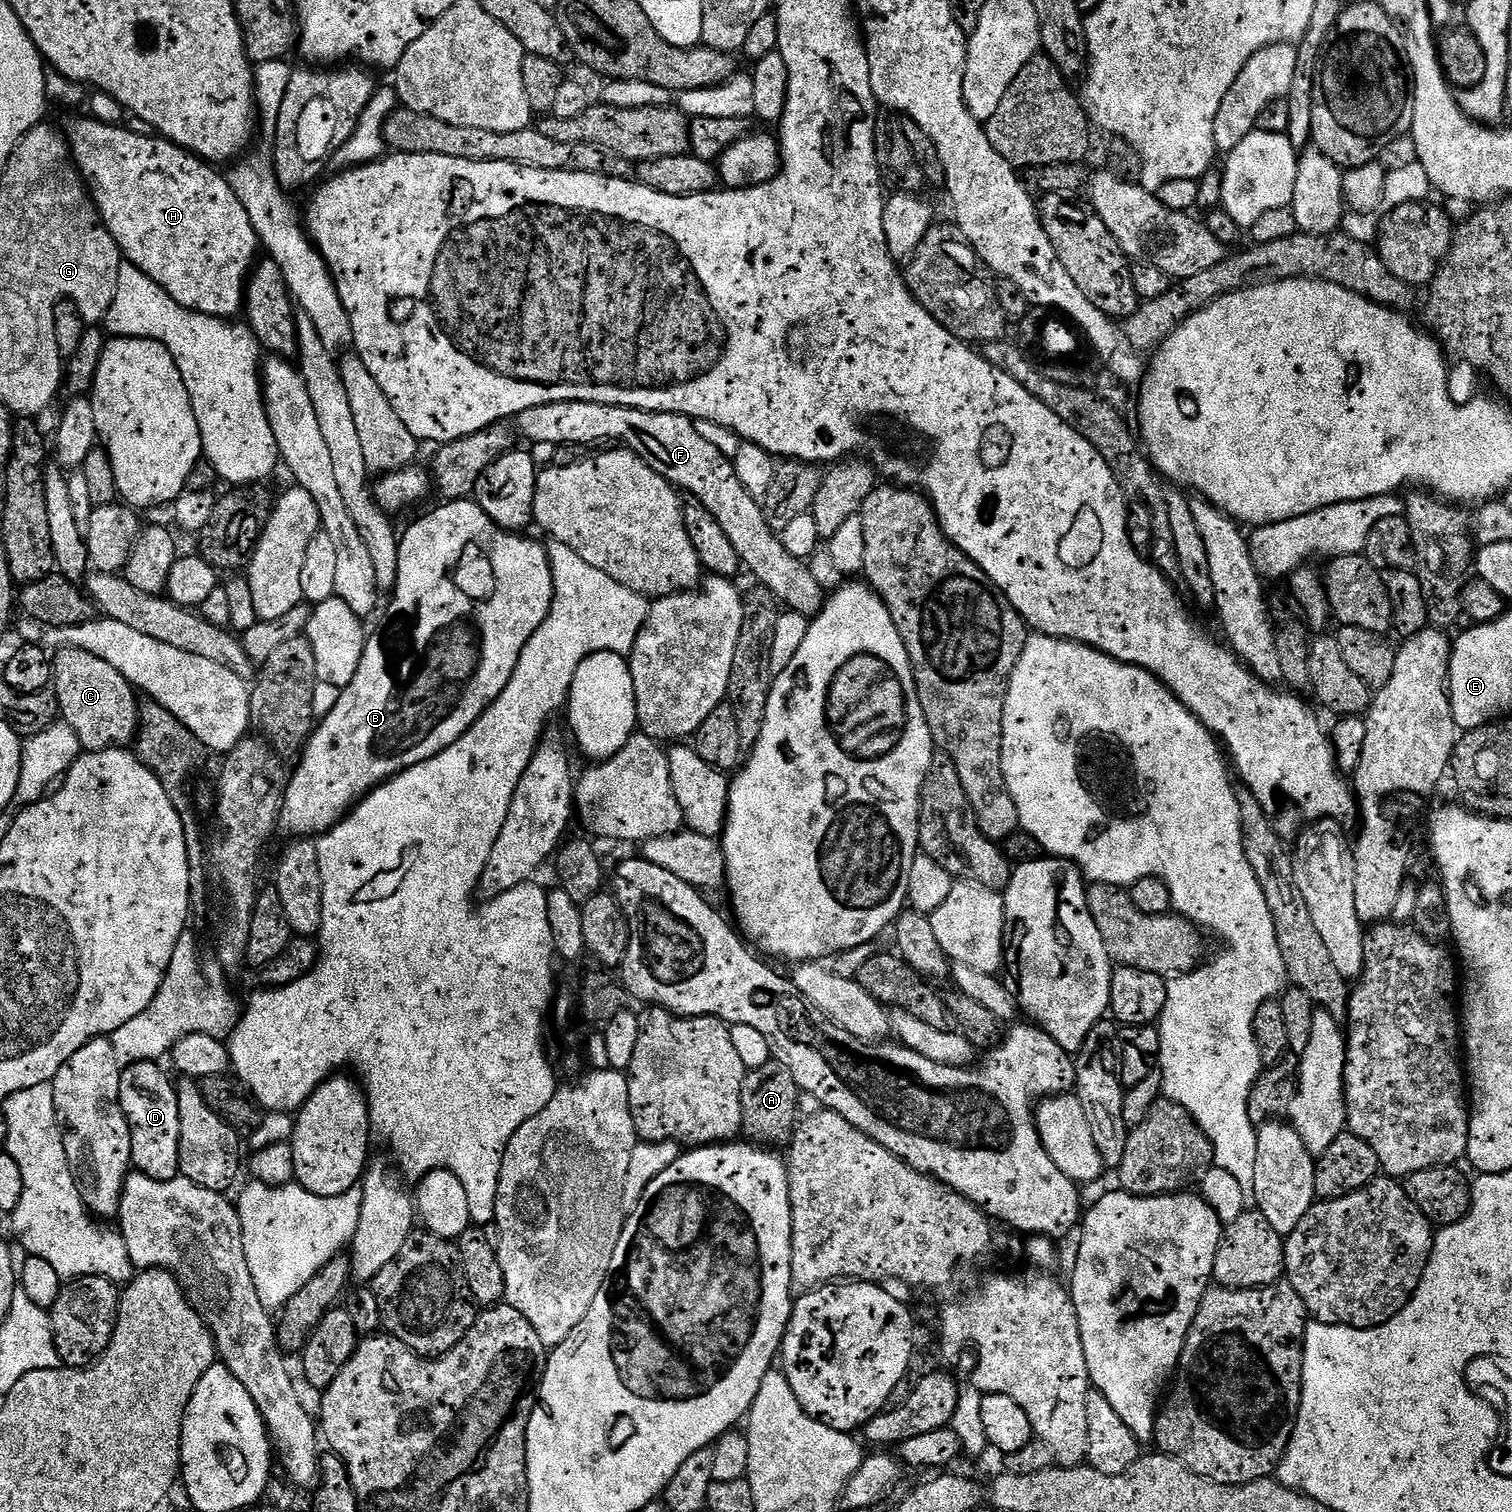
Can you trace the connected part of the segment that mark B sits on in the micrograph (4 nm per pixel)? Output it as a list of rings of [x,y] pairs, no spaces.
[[[475,499],[449,500],[441,505],[441,508],[426,513],[421,520],[414,521],[405,532],[403,529],[399,537],[398,576],[396,587],[390,593],[392,601],[388,604],[388,617],[385,618],[381,628],[376,628],[373,632],[371,629],[364,645],[362,662],[358,662],[358,674],[354,674],[354,678],[350,678],[348,685],[340,689],[340,697],[334,710],[330,710],[330,714],[323,716],[315,725],[299,757],[300,765],[296,769],[294,767],[291,769],[288,787],[284,790],[284,805],[280,807],[278,825],[281,833],[289,832],[289,837],[316,838],[330,831],[339,820],[348,815],[353,805],[363,800],[379,784],[386,783],[410,766],[418,766],[418,762],[426,762],[434,758],[442,750],[458,742],[458,738],[462,738],[466,730],[470,730],[470,726],[493,704],[498,694],[506,690],[506,682],[510,682],[514,674],[514,666],[518,666],[522,646],[530,642],[534,630],[542,626],[546,614],[552,608],[552,567],[548,561],[548,549],[543,543],[527,540],[527,535],[499,528],[482,511]]]

